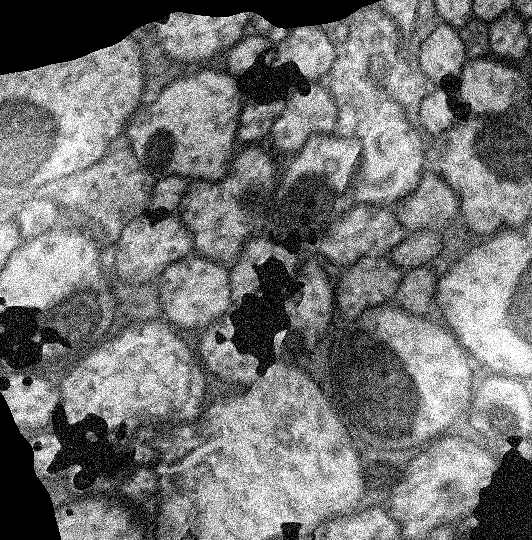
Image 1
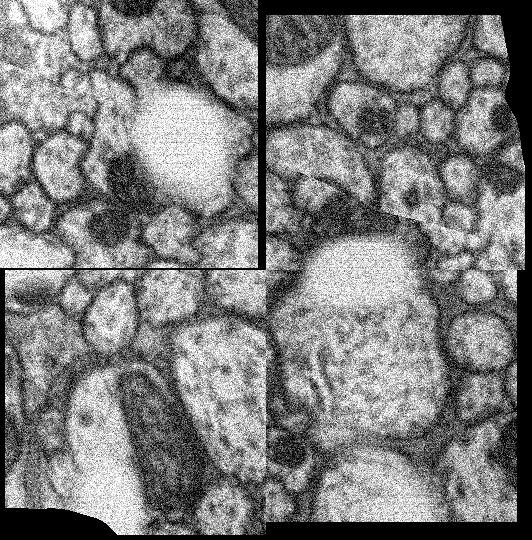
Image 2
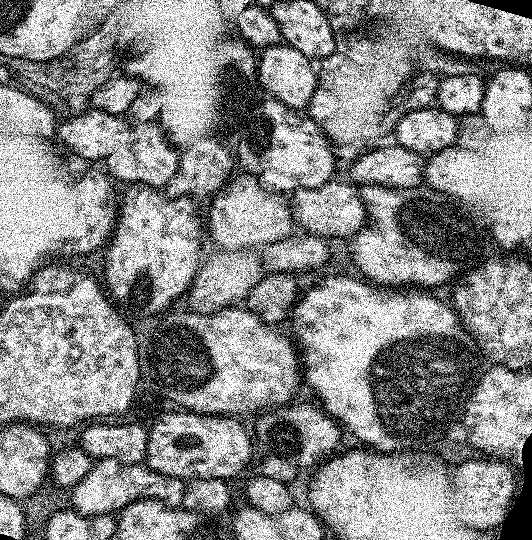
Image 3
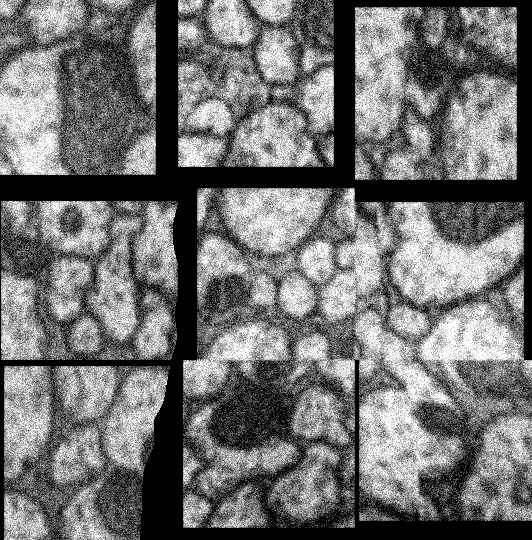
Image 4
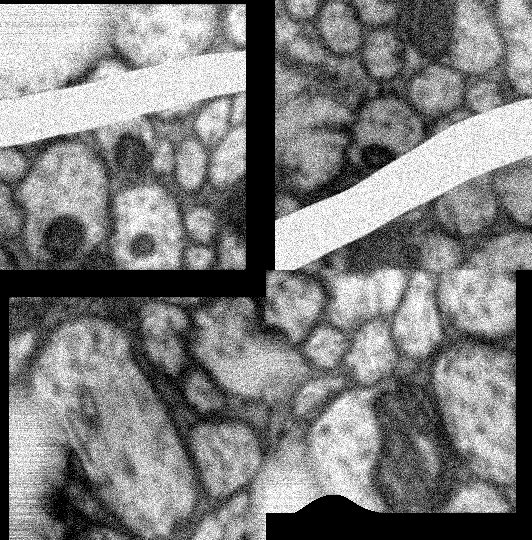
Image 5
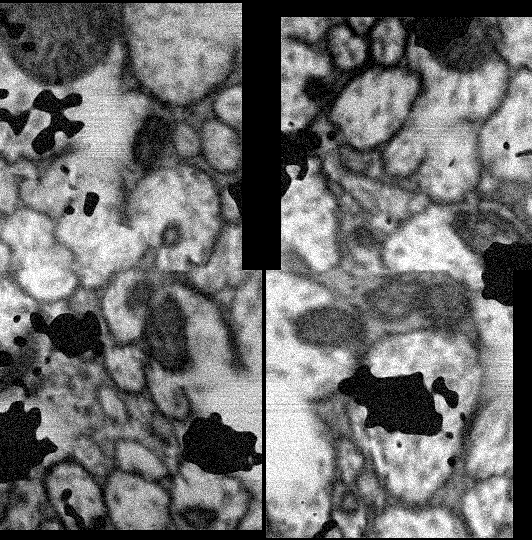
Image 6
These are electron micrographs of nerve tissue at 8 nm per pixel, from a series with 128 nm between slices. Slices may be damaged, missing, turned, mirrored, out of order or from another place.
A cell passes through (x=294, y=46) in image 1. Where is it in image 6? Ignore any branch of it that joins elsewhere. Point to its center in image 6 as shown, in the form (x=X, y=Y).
(x=77, y=496)

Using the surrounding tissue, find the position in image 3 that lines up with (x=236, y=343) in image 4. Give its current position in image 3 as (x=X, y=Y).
(x=232, y=438)

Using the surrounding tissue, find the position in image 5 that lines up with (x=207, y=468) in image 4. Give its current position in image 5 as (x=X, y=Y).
(x=331, y=298)

